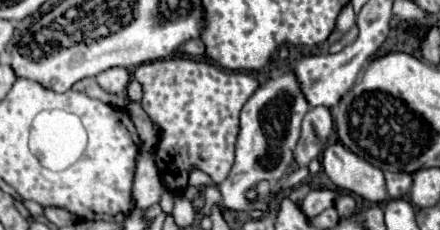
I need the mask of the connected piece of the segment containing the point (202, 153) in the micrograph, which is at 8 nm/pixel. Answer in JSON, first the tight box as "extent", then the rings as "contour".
{"extent":[134,57,260,193],"contour":[[[170,57],[140,65],[134,79],[142,85],[142,109],[160,127],[154,159],[162,185],[170,193],[184,193],[188,175],[194,169],[222,183],[234,163],[234,137],[238,135],[238,115],[242,105],[260,87],[260,79],[244,71],[226,71],[206,61]]]}

